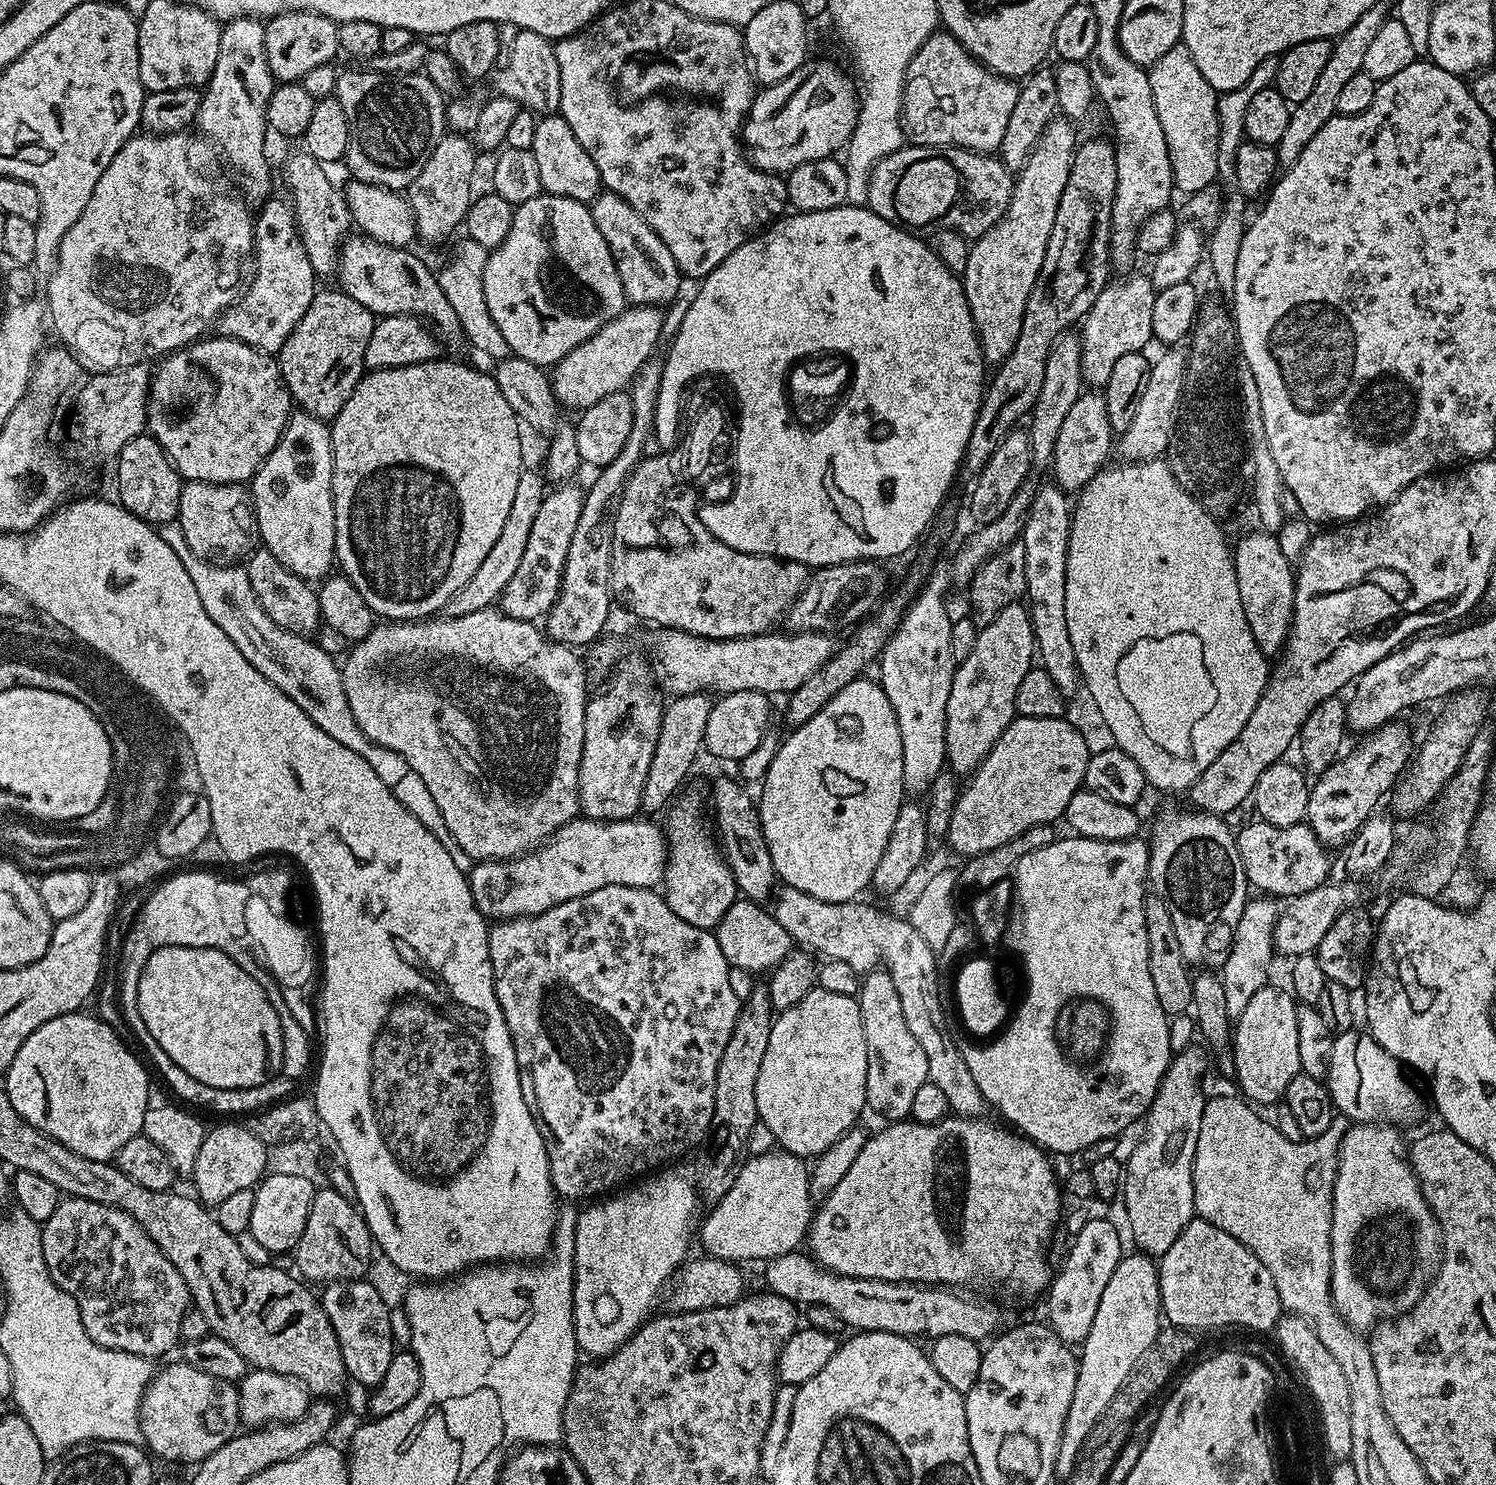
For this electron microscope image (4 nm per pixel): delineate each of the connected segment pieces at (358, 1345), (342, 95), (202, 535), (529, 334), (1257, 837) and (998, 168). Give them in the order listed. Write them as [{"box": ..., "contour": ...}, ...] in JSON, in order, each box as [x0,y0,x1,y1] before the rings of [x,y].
[{"box":[319,1279,397,1390],"contour":[[[367,1279],[335,1280],[323,1289],[319,1302],[324,1307],[326,1318],[330,1318],[330,1326],[334,1326],[334,1334],[338,1338],[338,1350],[342,1350],[342,1362],[346,1366],[349,1377],[357,1380],[365,1390],[371,1390],[382,1382],[386,1369],[390,1367],[390,1358],[397,1352],[397,1345],[392,1345],[392,1312],[384,1301],[384,1296]]]},{"box":[335,71,446,190],"contour":[[[341,71],[337,78],[335,98],[342,102],[342,110],[346,110],[346,122],[350,126],[350,142],[346,165],[352,171],[351,175],[357,180],[391,188],[393,190],[407,190],[422,174],[422,166],[434,154],[438,142],[446,135],[445,105],[446,96],[436,88],[434,82],[425,74],[411,76],[387,76],[381,72]]]},{"box":[176,480,257,566],"contour":[[[190,480],[184,484],[182,498],[178,502],[176,519],[182,526],[182,538],[190,545],[190,550],[211,564],[218,566],[239,565],[257,547],[256,515],[252,509],[252,497],[244,484],[207,484],[201,480]]]},{"box":[483,194,629,369],"contour":[[[539,194],[530,198],[529,201],[515,205],[510,222],[510,234],[506,234],[504,241],[488,253],[483,289],[485,290],[487,309],[490,310],[490,316],[495,326],[498,326],[503,338],[506,338],[511,355],[526,359],[527,362],[537,364],[542,369],[555,366],[562,358],[566,358],[566,354],[570,354],[570,350],[574,350],[574,346],[586,342],[586,338],[590,338],[602,326],[606,326],[614,318],[618,318],[618,314],[622,314],[629,303],[627,294],[623,292],[622,280],[618,276],[618,266],[611,256],[610,247],[606,244],[606,239],[602,238],[601,231],[594,224],[591,207],[574,198],[562,198],[547,194]]]},{"box":[1235,818,1332,898],"contour":[[[1259,818],[1253,821],[1253,824],[1246,825],[1241,832],[1237,831],[1235,837],[1246,878],[1255,891],[1256,888],[1260,891],[1257,893],[1267,894],[1272,898],[1291,898],[1329,883],[1328,871],[1332,868],[1328,861],[1329,849],[1321,844],[1307,822],[1283,828],[1267,824]]]},{"box":[912,148,1014,238],"contour":[[[929,148],[929,157],[935,158],[936,164],[924,164],[924,168],[920,168],[920,164],[912,164],[912,172],[932,172],[932,168],[936,168],[936,172],[944,172],[944,168],[940,168],[942,160],[955,173],[956,191],[951,204],[939,218],[928,224],[927,231],[934,233],[945,228],[969,238],[989,232],[1000,221],[1002,214],[1006,214],[1006,206],[1012,197],[1014,173],[995,155],[972,152],[968,148]]]}]

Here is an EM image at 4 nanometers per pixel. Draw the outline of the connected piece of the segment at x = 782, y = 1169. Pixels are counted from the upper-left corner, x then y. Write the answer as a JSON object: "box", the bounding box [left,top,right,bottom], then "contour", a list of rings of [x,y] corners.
{"box":[698,1150,814,1262],"contour":[[[783,1150],[763,1152],[761,1156],[749,1155],[739,1165],[734,1186],[726,1190],[724,1197],[709,1212],[712,1213],[705,1220],[703,1217],[698,1228],[698,1240],[699,1243],[700,1240],[704,1243],[703,1251],[707,1255],[733,1262],[745,1262],[744,1260],[767,1262],[774,1256],[797,1251],[805,1243],[808,1225],[812,1223],[814,1215],[809,1165],[801,1157]]]}

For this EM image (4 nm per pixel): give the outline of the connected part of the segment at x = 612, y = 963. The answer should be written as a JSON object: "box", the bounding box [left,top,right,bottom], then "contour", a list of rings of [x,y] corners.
{"box":[488,886,742,1201],"contour":[[[602,886],[602,890],[594,890],[594,894],[586,894],[582,898],[562,902],[537,916],[519,916],[513,920],[502,920],[493,923],[488,929],[488,949],[490,950],[490,962],[492,963],[492,977],[496,980],[496,997],[502,1006],[506,1026],[512,1035],[516,1060],[519,1062],[521,1069],[526,1070],[526,1080],[530,1085],[530,1096],[534,1101],[535,1111],[542,1121],[540,1133],[544,1139],[544,1145],[548,1147],[552,1187],[556,1189],[561,1197],[569,1196],[572,1200],[585,1199],[584,1201],[589,1198],[603,1197],[605,1194],[619,1189],[621,1186],[651,1173],[653,1170],[660,1170],[671,1165],[668,1164],[671,1160],[676,1160],[679,1156],[686,1155],[692,1147],[695,1149],[705,1143],[714,1118],[714,1082],[718,1078],[718,1062],[722,1062],[722,1050],[726,1050],[726,1042],[730,1042],[730,1034],[734,1034],[734,1022],[738,1018],[742,1007],[742,1001],[734,998],[734,989],[730,987],[730,966],[722,954],[722,946],[718,946],[715,931],[690,926],[690,922],[682,922],[682,918],[678,918],[678,914],[674,914],[674,910],[670,910],[670,906],[664,901],[663,895],[659,891],[650,888],[635,888],[634,886]]]}

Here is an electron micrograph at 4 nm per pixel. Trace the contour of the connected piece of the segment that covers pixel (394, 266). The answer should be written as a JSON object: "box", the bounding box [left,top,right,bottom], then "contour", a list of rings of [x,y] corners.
{"box":[339,234,465,351],"contour":[[[363,234],[349,235],[340,247],[339,276],[339,291],[354,298],[354,302],[362,302],[362,306],[366,306],[366,310],[370,310],[373,315],[380,318],[419,316],[434,327],[447,351],[465,347],[465,334],[460,320],[439,285],[437,273],[431,272],[412,250],[386,246]]]}

